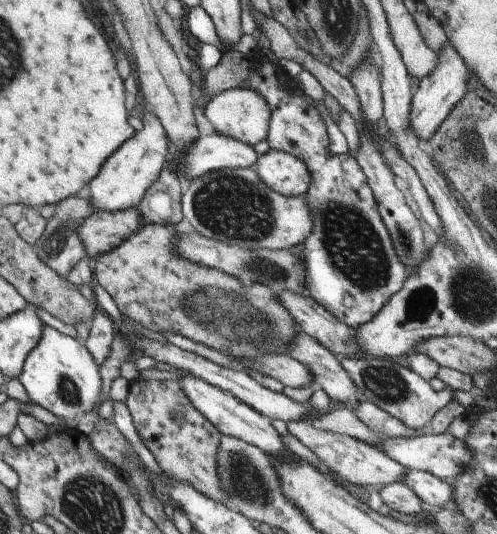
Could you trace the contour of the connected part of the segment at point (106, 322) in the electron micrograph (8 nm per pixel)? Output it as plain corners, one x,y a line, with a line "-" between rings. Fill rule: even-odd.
103,311
94,312
92,320
90,320
89,333
82,344
92,356
92,360
96,362
96,366
100,366
109,355
113,340
114,328
117,327
111,318

